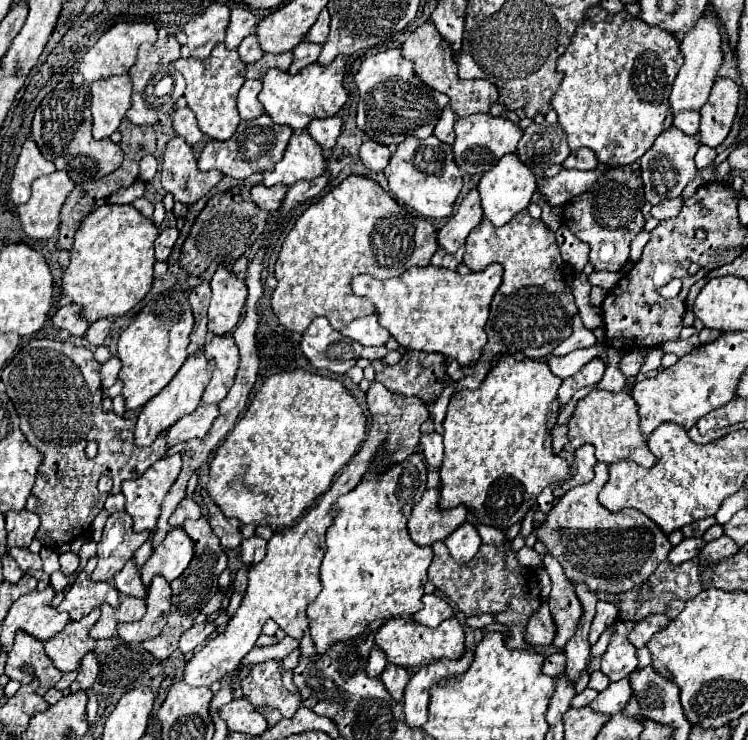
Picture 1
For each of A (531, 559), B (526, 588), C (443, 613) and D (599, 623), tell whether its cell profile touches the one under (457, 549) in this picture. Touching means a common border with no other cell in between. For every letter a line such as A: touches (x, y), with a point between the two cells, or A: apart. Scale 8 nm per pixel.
A: apart
B: touches (453, 558)
C: apart
D: apart

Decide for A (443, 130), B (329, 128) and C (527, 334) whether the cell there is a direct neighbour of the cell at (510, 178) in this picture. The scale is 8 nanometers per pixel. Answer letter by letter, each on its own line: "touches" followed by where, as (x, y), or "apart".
A: apart
B: apart
C: touches (506, 222)

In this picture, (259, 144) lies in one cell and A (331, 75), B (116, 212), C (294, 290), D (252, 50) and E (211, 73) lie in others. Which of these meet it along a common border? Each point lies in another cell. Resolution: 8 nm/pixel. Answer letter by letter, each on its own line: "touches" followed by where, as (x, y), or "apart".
A: touches (278, 123)
B: apart
C: apart
D: apart
E: touches (228, 138)

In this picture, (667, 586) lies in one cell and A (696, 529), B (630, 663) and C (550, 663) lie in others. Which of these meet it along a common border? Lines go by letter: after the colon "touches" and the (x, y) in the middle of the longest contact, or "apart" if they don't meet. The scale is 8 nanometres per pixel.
A: apart
B: touches (627, 620)
C: apart

